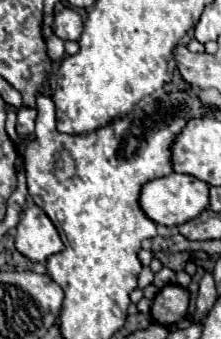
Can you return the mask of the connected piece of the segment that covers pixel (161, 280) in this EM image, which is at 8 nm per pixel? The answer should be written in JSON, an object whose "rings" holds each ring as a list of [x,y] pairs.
{"rings":[[[163,267],[154,276],[153,284],[159,289],[171,283],[176,283],[176,273],[167,267]]]}

